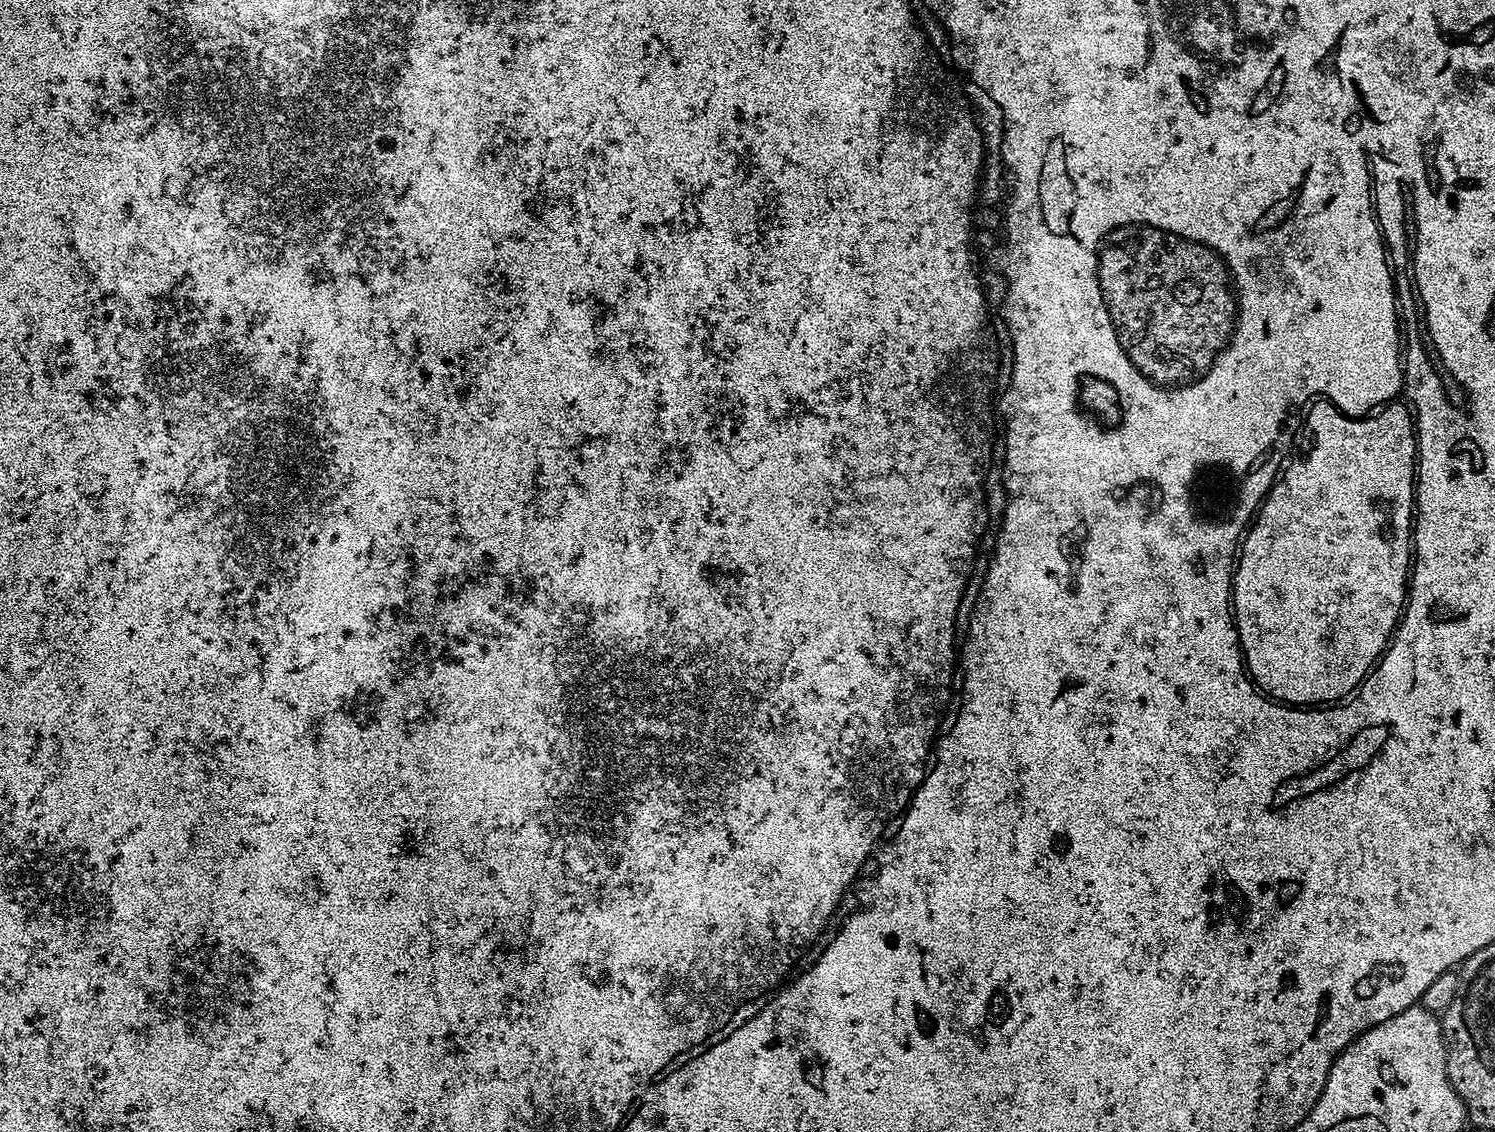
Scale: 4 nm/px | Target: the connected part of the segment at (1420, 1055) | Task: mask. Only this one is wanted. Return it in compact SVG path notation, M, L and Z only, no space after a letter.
M1417 1006L1374 1028L1374 1062L1390 1062L1390 1078L1448 1078L1442 1024Z

